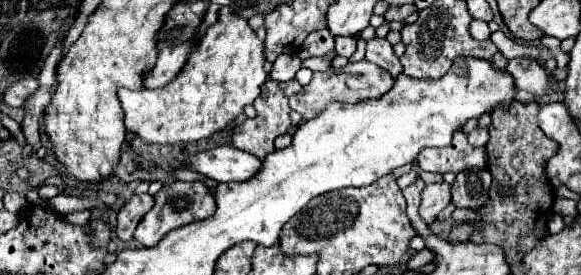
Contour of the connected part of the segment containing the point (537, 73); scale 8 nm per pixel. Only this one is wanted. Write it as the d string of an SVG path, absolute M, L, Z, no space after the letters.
M513 58L507 64L507 72L513 76L519 90L527 90L537 98L555 88L551 86L547 72L537 64L535 58Z

